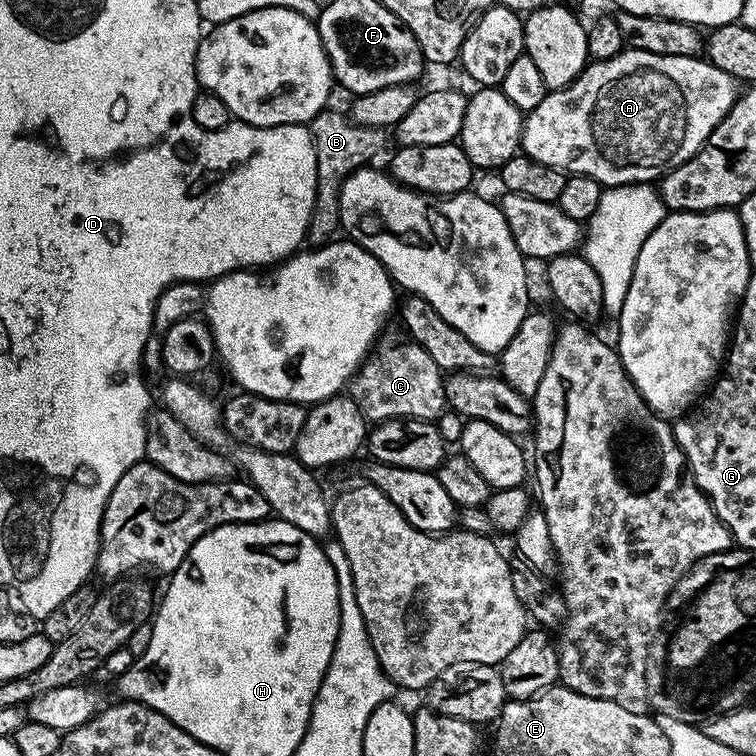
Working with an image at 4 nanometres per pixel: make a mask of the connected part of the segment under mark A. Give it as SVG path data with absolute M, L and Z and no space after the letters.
M625 47L624 51L610 57L609 60L589 63L569 88L549 91L548 95L542 98L542 102L538 102L535 110L524 116L524 133L520 139L520 146L525 156L534 158L546 166L554 166L559 172L565 174L589 176L597 180L601 186L656 182L663 178L670 169L682 166L696 154L696 151L708 140L708 135L718 126L718 122L722 122L724 115L736 103L737 95L737 81L733 80L730 74L718 70L707 59L700 56L667 56L666 54L654 54L650 50L634 50Z

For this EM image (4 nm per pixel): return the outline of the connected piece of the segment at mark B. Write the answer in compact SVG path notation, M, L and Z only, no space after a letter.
M332 106L324 108L311 120L310 131L316 159L316 205L312 208L312 220L306 233L309 241L317 245L327 244L337 235L340 225L340 188L352 172L373 163L375 156L390 144L390 136L383 127L356 124L352 117L335 112Z

